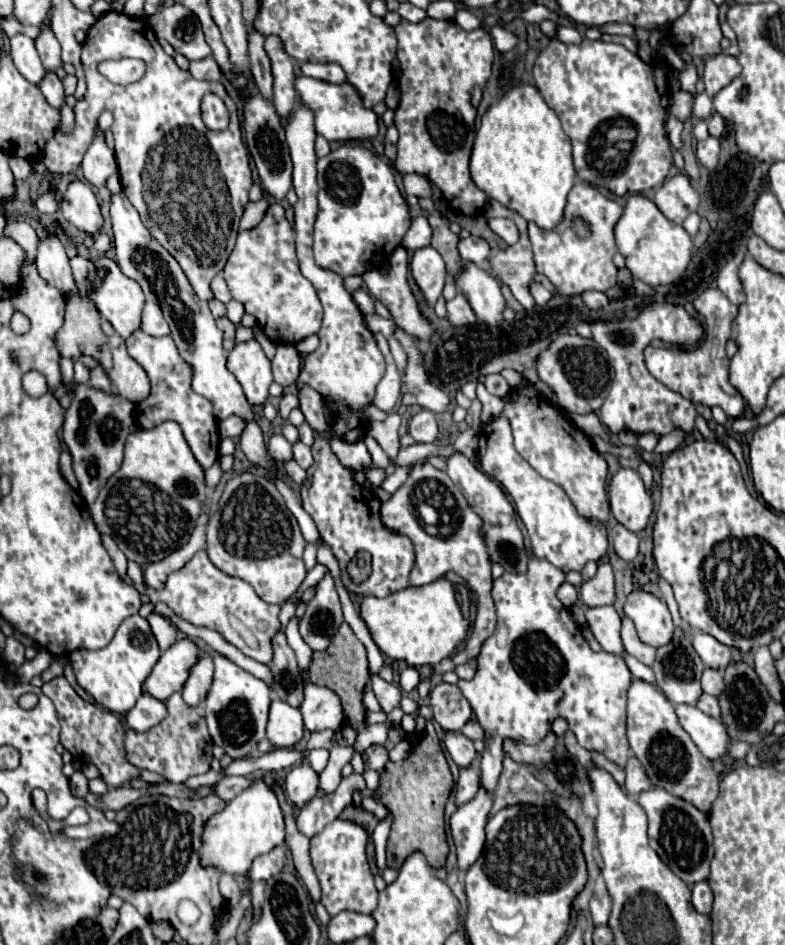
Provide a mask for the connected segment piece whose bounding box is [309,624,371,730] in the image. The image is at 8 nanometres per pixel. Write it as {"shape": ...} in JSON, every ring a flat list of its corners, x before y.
{"shape":[[343,624,337,634,333,636,331,644,323,652,313,652,313,660,309,664,309,678,313,684,325,686,333,690,341,698,345,722,351,724,353,730,359,730,359,726,365,724,365,706,363,706,363,692,371,678,369,664,367,664,367,650,365,646,355,638,353,630]]}

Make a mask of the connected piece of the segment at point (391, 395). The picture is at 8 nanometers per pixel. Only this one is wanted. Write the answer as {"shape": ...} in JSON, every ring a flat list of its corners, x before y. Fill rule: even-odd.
{"shape":[[377,334,377,344,379,344,379,350,383,352,385,356,385,362,387,362,387,374,381,378,381,382,377,384,377,394,375,394,375,406,383,412,393,412,395,404,399,402,401,398,401,390,399,390,399,372,397,372,397,366,395,366,395,360,389,352,389,344,383,336]]}

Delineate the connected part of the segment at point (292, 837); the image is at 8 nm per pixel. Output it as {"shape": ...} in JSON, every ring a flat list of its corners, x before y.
{"shape":[[265,776,265,782,271,784,279,796,279,802,281,802,281,808,283,808,283,814,285,814,285,842,293,854,293,862,295,862,295,868,297,868,297,874,299,878,305,882,313,902,317,902,321,898,321,888,319,888,319,882,317,882,317,876,313,872,313,866,311,866,311,858,309,858,309,838,305,838,303,834,299,834,299,830,295,828,295,816,293,816,293,808,285,802,285,794,283,790,275,784,275,780,271,776]]}

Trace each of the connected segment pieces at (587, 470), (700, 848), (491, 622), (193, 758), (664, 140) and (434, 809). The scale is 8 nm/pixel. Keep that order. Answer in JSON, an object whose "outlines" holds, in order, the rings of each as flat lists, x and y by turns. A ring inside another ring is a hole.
{"outlines":[[[523,380,519,388,513,388,507,396,507,406,501,412,509,418,515,438,517,452,543,476,559,484,577,512,589,518,595,518,603,524,611,522,611,510,607,502,607,462,595,450,591,440,573,424,567,422,563,410,553,408,549,402,541,400,533,384]],[[649,788,637,796,637,802,643,806,649,818,649,844,659,854,659,858,689,886,703,882,709,876,709,864,713,860,713,836,707,814,699,812,691,802,679,800,663,792,663,788]],[[417,462,411,468,407,482,393,494,389,502,381,506,381,520,387,528,409,536,415,546,417,570,411,570,411,586,431,584,443,578,445,572,453,570,477,592,479,608,467,648,453,658,441,660,437,666,433,666,433,672,443,674,455,670,459,664,467,664,469,658,479,652,481,642,487,640,495,630,495,604,491,596,492,562,487,556,487,542,483,540,483,520,479,520,467,500,463,500,463,494,453,486,453,480,429,462]],[[181,692,173,694,167,700,167,716,161,724,153,726,151,730,139,734,135,730,127,730,125,732,125,750,127,750,127,758,131,764,135,764,137,768,145,768,157,774,163,774,165,778,169,778,175,784,185,782,189,776,195,774,205,774,211,770,211,762,213,762,213,750,211,750,211,736,207,732,207,724,205,724,205,712,203,706,195,706,191,708]],[[583,38,579,44,563,44,559,40,551,40,547,48,539,52,533,76,543,100,559,116,563,130,573,142,573,162,579,178,595,182,597,186,611,190,613,194,625,194,625,192,637,194,663,184,673,164,673,150,665,132,667,104,663,102,663,96,667,96,669,90,667,66,659,64,651,66,621,44,587,40,587,38],[611,120,627,120,637,130,629,154,619,154,615,146,605,146,603,124]],[[427,722,427,736,419,740,419,744,411,750,407,760,387,762,387,768,379,774,381,788,381,804,393,814,391,834,387,842,387,866,401,868,405,858,415,850,423,852,427,864,431,868,445,866,447,858,447,838,445,838,445,822,443,810,445,802,451,794,453,778,445,760,445,754,439,746,439,738,431,722]]]}

